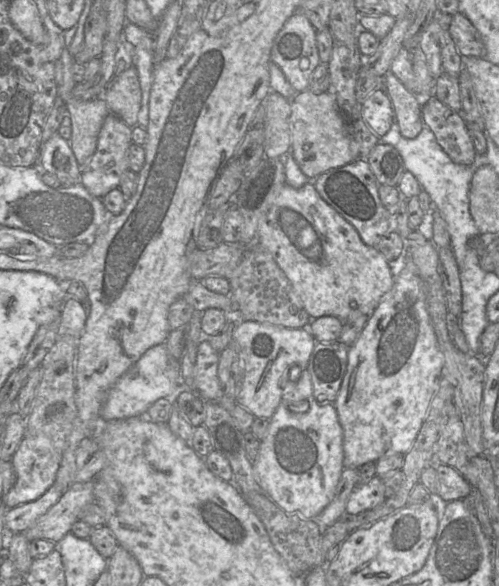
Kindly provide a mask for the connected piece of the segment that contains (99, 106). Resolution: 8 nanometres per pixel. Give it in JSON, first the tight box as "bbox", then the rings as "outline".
{"bbox":[57,47,111,167],"outline":[[[67,47],[62,50],[60,63],[62,64],[62,81],[57,95],[65,102],[71,117],[72,135],[69,143],[78,164],[83,167],[95,153],[99,132],[105,118],[111,112],[102,97],[87,101],[73,98],[72,90],[76,83],[72,77],[74,60]]]}

